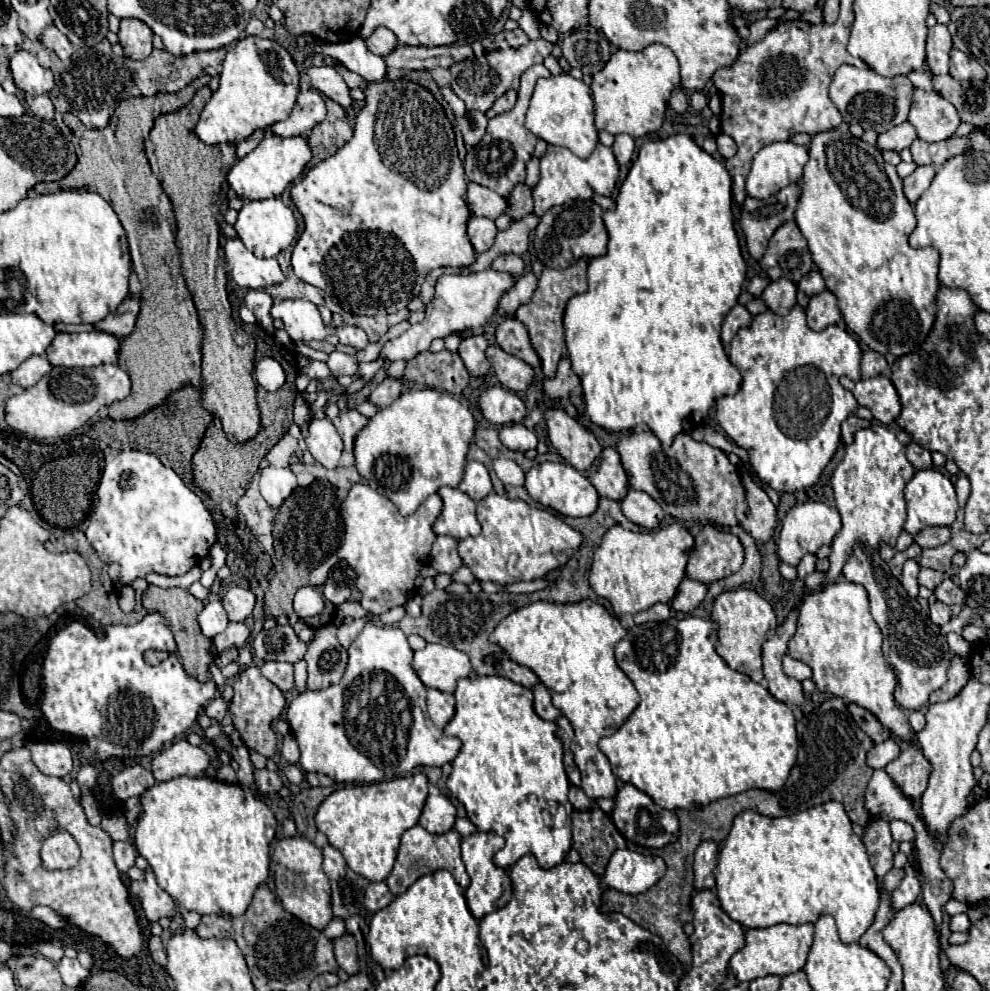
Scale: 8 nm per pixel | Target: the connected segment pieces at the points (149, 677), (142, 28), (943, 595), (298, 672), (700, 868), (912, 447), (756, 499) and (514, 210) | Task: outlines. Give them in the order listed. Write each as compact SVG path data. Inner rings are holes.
M148 614L142 622L132 626L102 626L100 630L90 630L82 622L72 622L64 630L60 630L52 640L44 660L44 700L42 714L50 722L50 726L64 734L78 734L90 746L90 750L82 752L82 756L106 760L110 756L124 758L126 746L132 756L148 756L156 752L164 742L174 740L174 736L188 730L196 718L200 708L216 694L214 680L200 684L190 678L178 656L176 644L166 620L160 614ZM146 650L168 652L168 658L158 666L150 666L144 660Z
M136 18L120 20L118 38L128 58L134 58L134 60L148 58L152 52L152 36L154 36L152 30L142 20L136 20Z
M946 578L940 586L936 586L934 594L936 594L936 598L938 598L940 602L950 604L950 606L952 606L952 604L964 604L964 600L966 600L964 590L962 590L960 586L956 586L950 578Z
M298 660L294 664L294 686L298 692L306 692L306 662Z
M704 840L694 852L694 886L714 888L714 870L718 864L718 842Z
M910 442L906 446L906 458L910 460L910 464L916 468L916 470L924 470L924 468L932 468L932 456L926 448L918 446L916 442Z
M744 470L742 484L748 500L748 516L742 522L742 526L756 542L768 542L776 526L776 506L770 502L766 492L752 482L752 478Z
M516 184L508 196L508 208L506 216L512 218L512 222L520 222L524 216L532 214L532 194L526 184Z

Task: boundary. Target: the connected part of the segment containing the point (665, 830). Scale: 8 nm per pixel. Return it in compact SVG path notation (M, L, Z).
M624 784L624 788L618 790L612 820L616 822L616 828L620 830L620 834L626 840L636 842L636 844L640 844L644 848L664 848L666 844L676 842L678 836L680 836L680 822L678 822L676 812L660 808L648 794L640 792L632 784Z

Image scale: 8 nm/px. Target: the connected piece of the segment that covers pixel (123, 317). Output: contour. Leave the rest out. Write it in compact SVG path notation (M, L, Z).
M128 296L128 298L116 308L116 312L112 312L110 316L106 316L102 322L98 322L98 324L94 324L94 326L96 326L96 330L114 334L114 336L118 336L118 338L124 338L124 336L128 336L128 334L134 330L138 312L140 312L140 298Z

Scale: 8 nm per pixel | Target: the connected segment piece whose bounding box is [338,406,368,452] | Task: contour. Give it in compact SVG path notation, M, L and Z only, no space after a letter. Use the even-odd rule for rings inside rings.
M354 406L340 412L338 432L340 432L342 440L344 440L344 450L346 450L346 452L352 452L354 438L356 438L356 434L358 434L366 424L368 424L368 418L362 416Z

